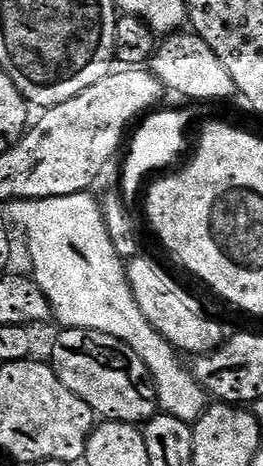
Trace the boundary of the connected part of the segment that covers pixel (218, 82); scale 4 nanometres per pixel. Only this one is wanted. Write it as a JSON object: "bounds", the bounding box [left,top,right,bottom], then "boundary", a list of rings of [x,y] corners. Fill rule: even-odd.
{"bounds":[149,32,237,102],"boundary":[[[179,32],[174,36],[168,37],[167,42],[158,47],[155,57],[149,63],[152,74],[156,74],[161,80],[161,84],[171,93],[180,94],[183,98],[196,98],[199,102],[223,102],[226,98],[236,97],[237,91],[233,84],[233,76],[229,76],[229,68],[221,64],[217,52],[205,44],[205,40],[194,32]]]}

